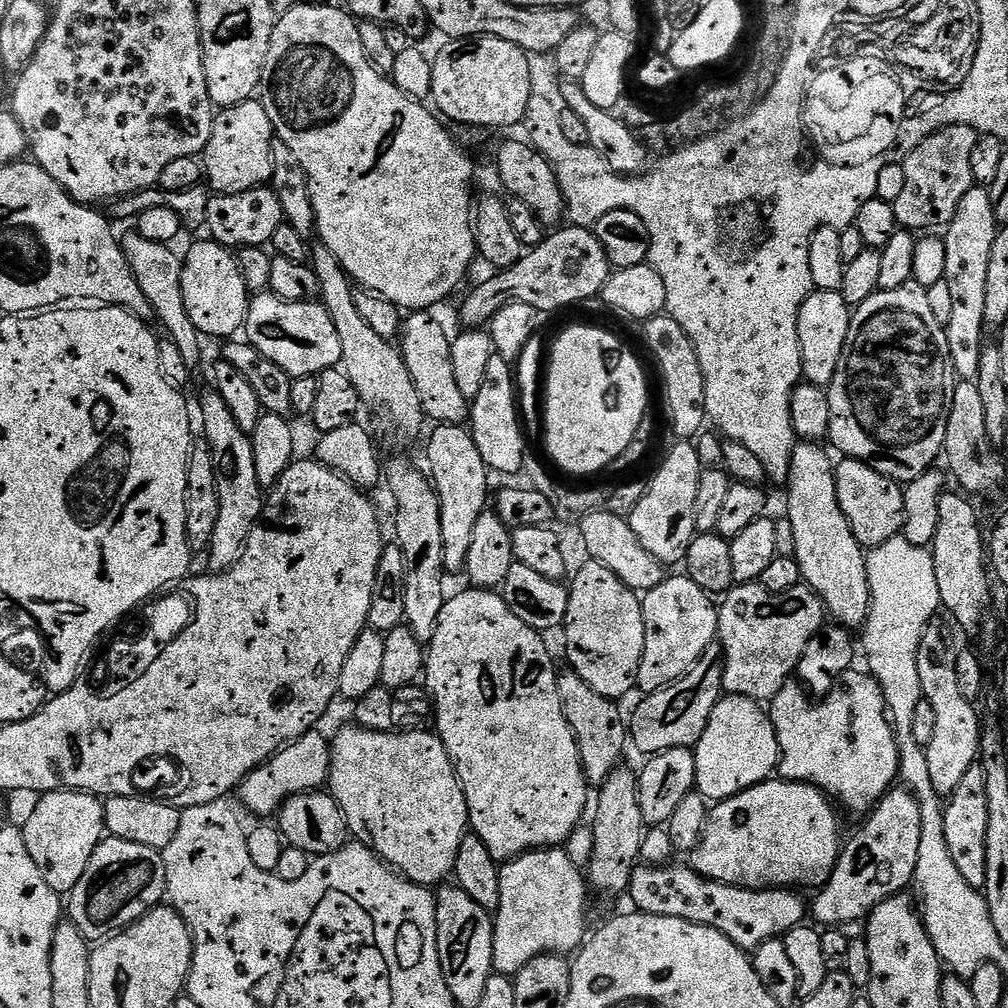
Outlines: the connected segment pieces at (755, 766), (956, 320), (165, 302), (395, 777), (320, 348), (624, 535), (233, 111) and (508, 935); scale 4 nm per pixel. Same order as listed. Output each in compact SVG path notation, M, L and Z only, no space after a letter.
M721 695L714 710L710 714L710 722L706 722L706 730L702 730L702 738L694 749L696 754L696 787L705 800L719 802L729 800L739 792L752 788L755 784L762 784L777 771L780 762L780 747L776 731L772 725L771 715L764 712L757 701L745 696Z
M973 186L966 198L958 202L958 210L942 236L946 250L944 280L950 286L950 295L954 297L954 311L946 331L950 358L961 381L975 381L986 343L986 266L990 266L990 250L994 250L997 231L991 191L984 186Z
M129 231L128 237L123 237L122 247L124 257L134 274L138 287L142 289L142 294L146 294L146 302L150 302L153 317L165 328L167 339L182 350L182 358L186 362L189 370L196 370L200 364L200 343L202 337L200 331L190 322L190 314L186 310L186 298L182 298L182 270L184 261L179 255L175 256L173 250L167 244L149 242L147 238L142 238L139 232Z
M351 727L331 737L332 757L326 785L346 818L349 833L411 884L443 885L447 881L444 879L453 875L458 848L470 832L466 794L456 777L446 746L432 730L375 732L369 728Z
M271 291L253 295L248 302L248 316L243 331L248 332L247 343L253 344L270 362L287 372L289 376L319 377L327 368L335 368L342 358L342 342L338 342L338 330L330 322L324 305L306 302L286 302L273 296Z
M605 510L596 511L581 520L578 530L584 539L584 548L589 552L587 555L602 566L606 566L606 570L614 570L614 574L618 574L620 581L631 592L637 594L649 592L666 578L665 565L660 564L658 558L654 558L654 554L650 554L646 546L642 546L642 542L638 542L627 519L616 517Z
M259 99L219 109L212 121L210 142L202 153L207 187L225 196L267 185L272 178L273 139L272 123Z
M563 847L523 852L521 856L507 861L500 868L500 884L500 907L494 912L492 929L492 967L497 973L515 974L534 958L572 954L583 945L589 931L590 884L582 869L570 862Z

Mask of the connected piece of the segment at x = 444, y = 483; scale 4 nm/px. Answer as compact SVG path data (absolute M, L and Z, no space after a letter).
M442 424L433 429L432 437L428 440L427 471L430 473L431 485L436 489L436 497L440 500L442 550L446 550L444 566L449 573L459 573L466 562L466 554L470 552L474 526L490 504L490 469L482 454L478 454L478 446L474 446L474 438L467 427Z

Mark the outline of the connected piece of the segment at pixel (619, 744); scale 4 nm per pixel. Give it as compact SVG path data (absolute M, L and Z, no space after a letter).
M571 670L561 671L556 677L558 682L558 698L562 702L562 710L566 714L566 722L570 722L574 738L578 742L578 754L582 762L582 770L589 785L599 786L616 768L621 767L620 755L624 752L624 744L629 743L630 728L626 716L620 713L621 705L615 700L607 700L593 690L587 682L582 682L578 674Z

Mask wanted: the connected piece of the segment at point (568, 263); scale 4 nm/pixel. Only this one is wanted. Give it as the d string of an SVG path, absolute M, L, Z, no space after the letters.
M567 225L556 231L529 249L515 266L492 274L465 298L460 308L460 320L465 329L489 325L494 314L508 304L534 306L541 314L548 314L597 297L603 291L612 267L595 231L576 225Z

